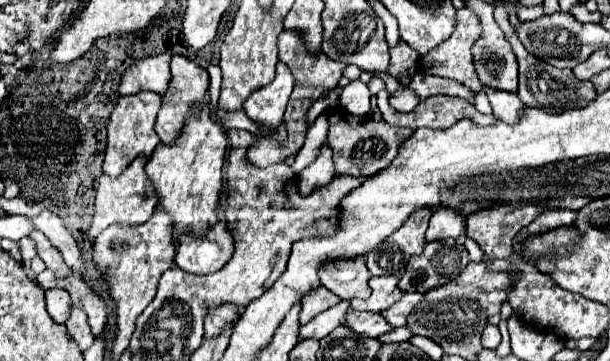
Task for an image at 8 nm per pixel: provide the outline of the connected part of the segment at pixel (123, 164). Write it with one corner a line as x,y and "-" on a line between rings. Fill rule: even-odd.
141,92
141,94
133,94
133,96
121,96
111,120
107,124
107,150
105,150
105,160
103,160
103,172
107,176
117,178
137,156
145,156
149,158
153,154
153,150
159,146
159,138
153,130
155,126
155,118
159,114
161,108
161,96
153,94
153,92

